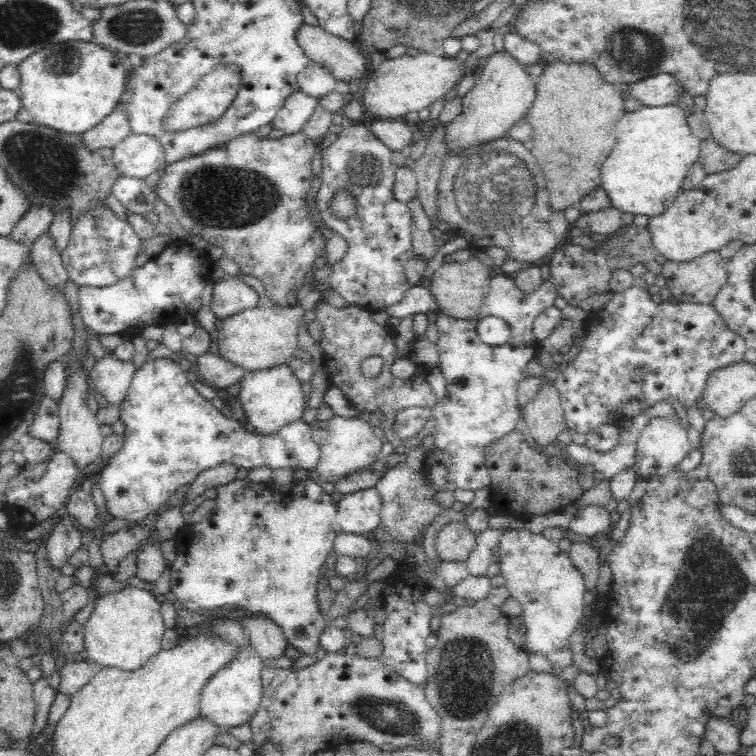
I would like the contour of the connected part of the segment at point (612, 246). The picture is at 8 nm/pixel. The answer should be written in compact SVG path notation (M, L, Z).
M624 223L620 228L606 235L604 240L596 242L593 247L565 241L551 252L545 262L549 264L551 272L549 281L556 286L559 296L565 298L568 304L579 307L586 298L610 290L610 280L614 270L630 270L639 262L647 263L654 260L658 254L647 227Z

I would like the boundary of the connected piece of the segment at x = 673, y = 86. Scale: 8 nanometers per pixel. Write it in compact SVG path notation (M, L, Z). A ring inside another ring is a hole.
M668 73L649 76L629 85L629 96L638 98L644 106L664 106L678 102L679 81Z

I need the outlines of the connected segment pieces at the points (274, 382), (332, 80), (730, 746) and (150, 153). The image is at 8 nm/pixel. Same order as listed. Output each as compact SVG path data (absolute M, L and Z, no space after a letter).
M286 363L262 371L246 371L241 386L238 398L246 421L252 426L253 432L260 436L274 436L280 432L280 428L301 420L303 411L308 406L308 397L302 393L301 382L290 373Z
M310 61L302 71L299 72L298 86L302 92L319 99L321 96L334 90L337 82L336 77L328 69L318 62Z
M729 717L708 718L708 724L704 728L704 738L717 750L717 754L736 753L740 748L739 729Z
M130 132L113 149L113 159L119 175L145 179L162 166L165 150L154 136Z

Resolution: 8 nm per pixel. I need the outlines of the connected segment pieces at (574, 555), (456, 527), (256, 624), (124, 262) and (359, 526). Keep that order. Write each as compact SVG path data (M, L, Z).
M571 542L569 559L581 572L588 592L594 591L598 584L598 569L601 566L598 559L597 544L590 545L584 542Z
M463 521L450 522L435 534L434 546L441 561L464 561L476 542L477 534Z
M244 615L244 618L240 618L240 625L262 660L275 656L282 657L282 651L288 646L288 641L272 621L262 618L261 615Z
M108 206L82 212L71 228L71 237L61 259L69 280L79 286L112 286L126 278L135 267L134 258L142 249L142 242L128 221L122 221Z
M375 487L337 495L336 518L343 532L363 535L381 522L382 499Z

